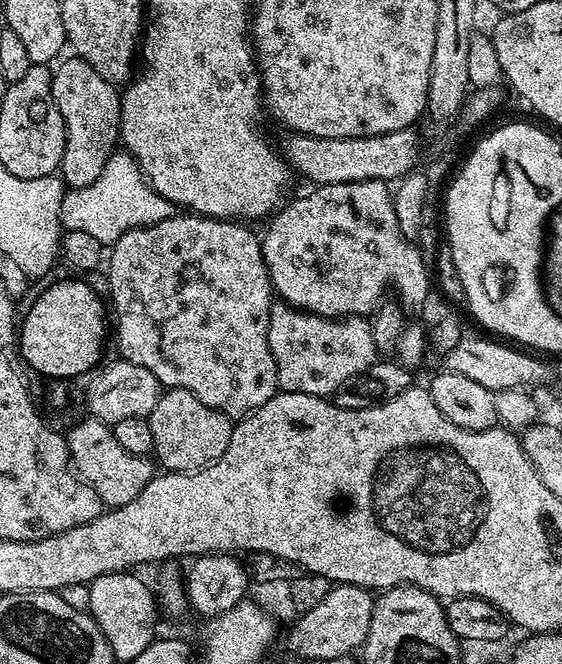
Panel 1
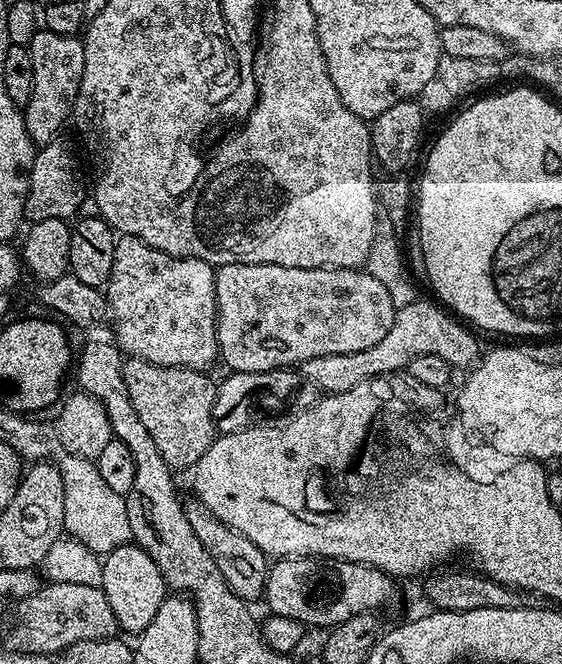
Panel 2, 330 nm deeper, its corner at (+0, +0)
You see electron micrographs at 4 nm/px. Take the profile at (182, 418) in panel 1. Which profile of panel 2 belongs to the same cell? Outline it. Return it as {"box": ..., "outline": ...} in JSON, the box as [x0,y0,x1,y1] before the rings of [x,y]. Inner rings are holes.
{"box":[124,359,218,470],"outline":[[[125,359],[124,381],[134,402],[138,419],[146,425],[146,431],[153,436],[158,454],[174,470],[195,469],[196,463],[210,450],[218,435],[214,422],[214,402],[217,381],[208,377],[207,371],[199,372],[178,366],[158,366],[154,362]]]}

